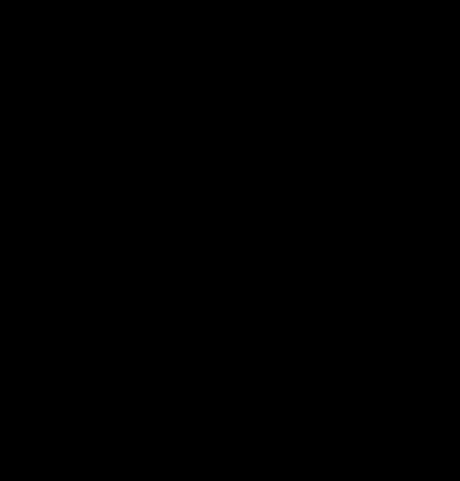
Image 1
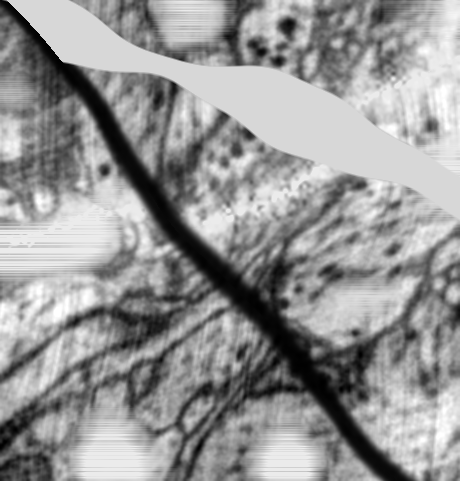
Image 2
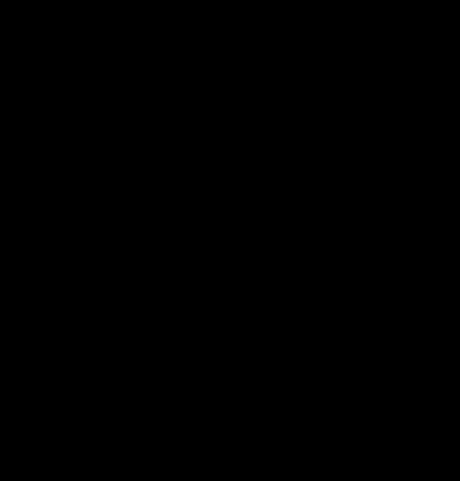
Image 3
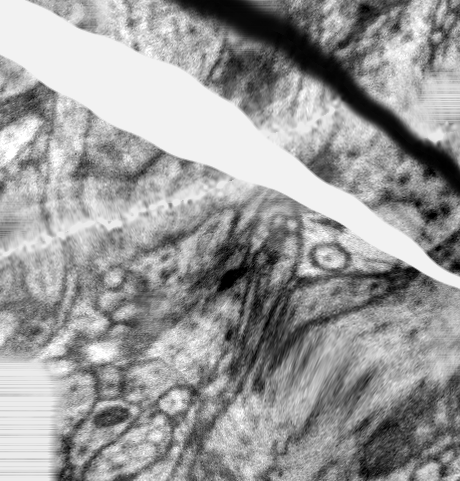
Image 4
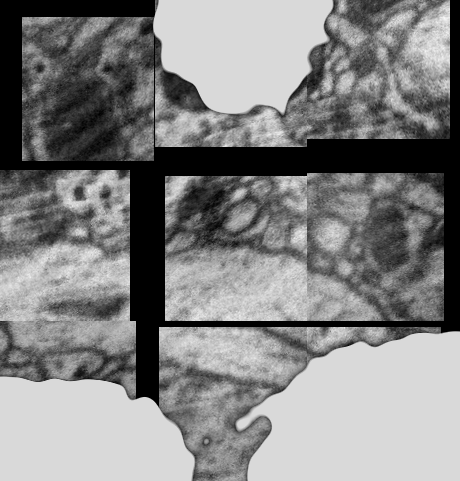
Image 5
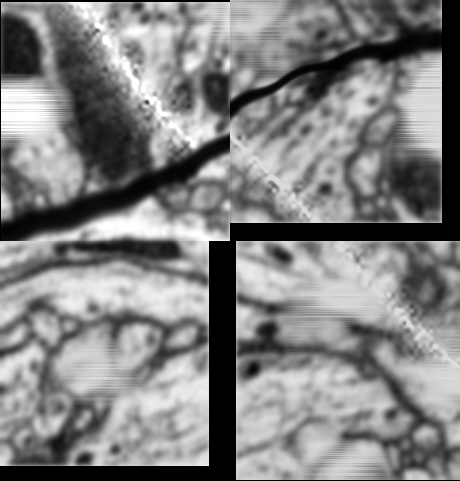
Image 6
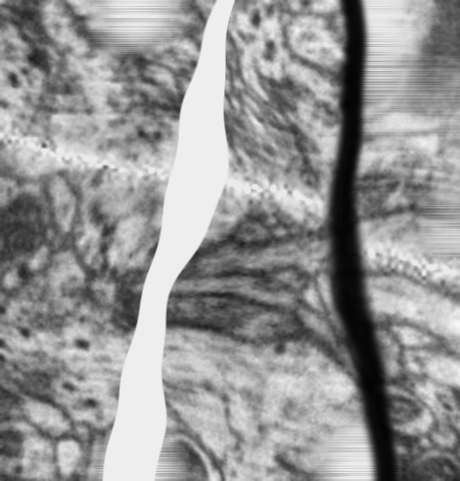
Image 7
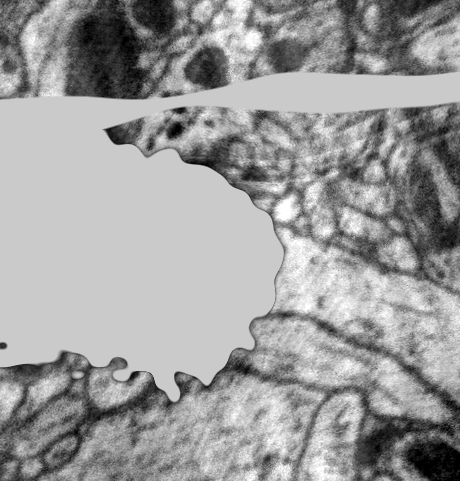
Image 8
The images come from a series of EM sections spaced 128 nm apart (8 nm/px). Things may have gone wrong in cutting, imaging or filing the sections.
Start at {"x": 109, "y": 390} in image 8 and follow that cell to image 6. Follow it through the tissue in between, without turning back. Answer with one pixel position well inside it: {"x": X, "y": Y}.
{"x": 135, "y": 343}

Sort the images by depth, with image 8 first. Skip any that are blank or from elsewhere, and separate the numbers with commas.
8, 5, 6, 7, 2, 4

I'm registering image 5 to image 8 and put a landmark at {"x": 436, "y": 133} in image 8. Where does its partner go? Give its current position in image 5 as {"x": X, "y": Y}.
{"x": 403, "y": 115}

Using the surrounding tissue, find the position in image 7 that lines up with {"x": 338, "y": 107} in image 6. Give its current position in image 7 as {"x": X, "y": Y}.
{"x": 133, "y": 131}

